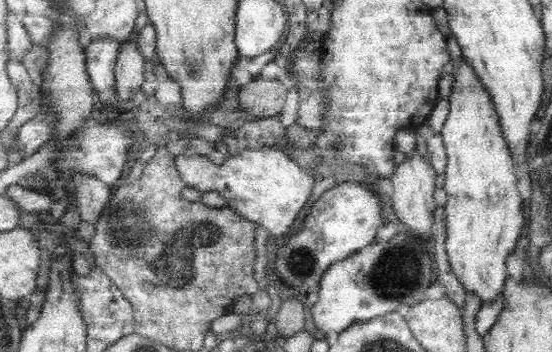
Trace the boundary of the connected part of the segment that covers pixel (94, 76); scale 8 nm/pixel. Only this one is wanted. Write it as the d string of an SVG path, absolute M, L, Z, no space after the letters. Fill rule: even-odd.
M98 38L86 48L89 57L89 74L102 104L122 107L117 90L116 66L123 42L114 38Z

